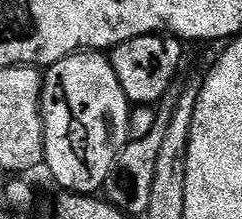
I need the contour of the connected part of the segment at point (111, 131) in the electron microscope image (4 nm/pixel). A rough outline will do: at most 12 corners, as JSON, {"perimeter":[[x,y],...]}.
{"perimeter":[[106,54],[43,75],[43,158],[62,190],[98,192],[129,141]]}

